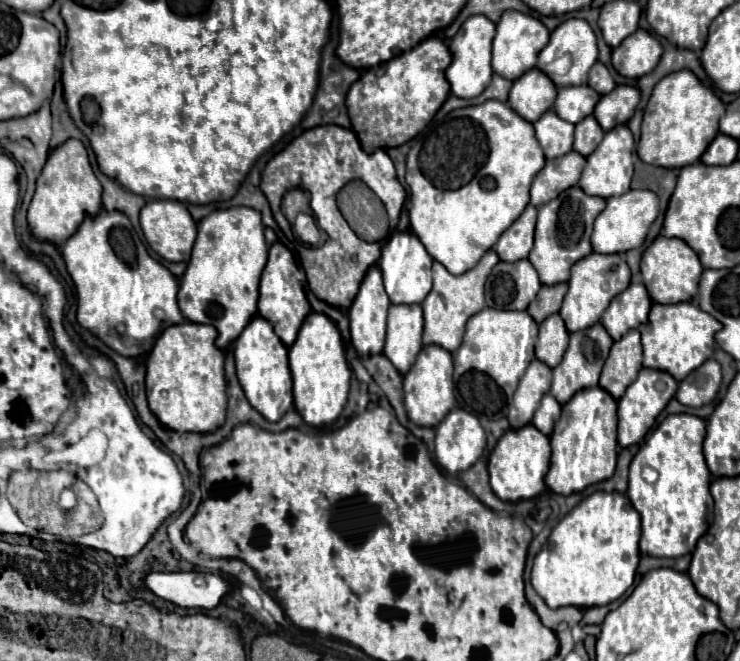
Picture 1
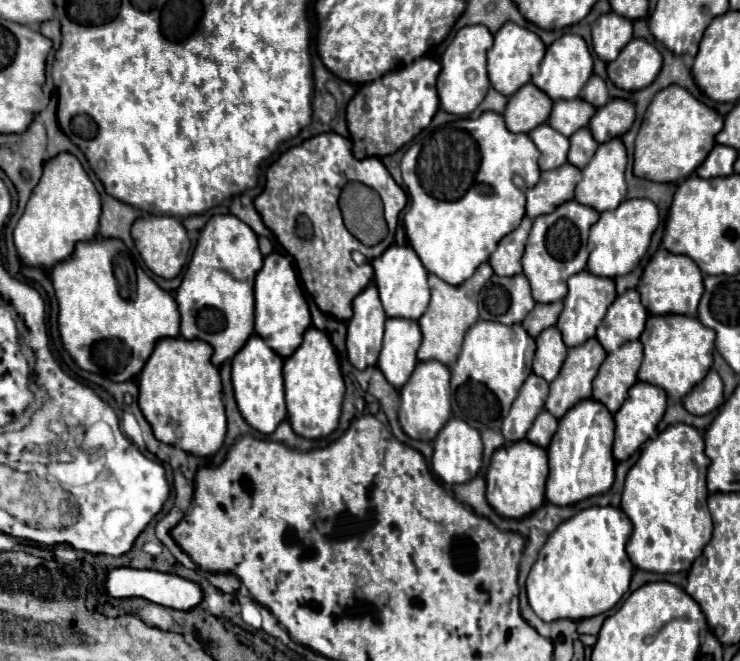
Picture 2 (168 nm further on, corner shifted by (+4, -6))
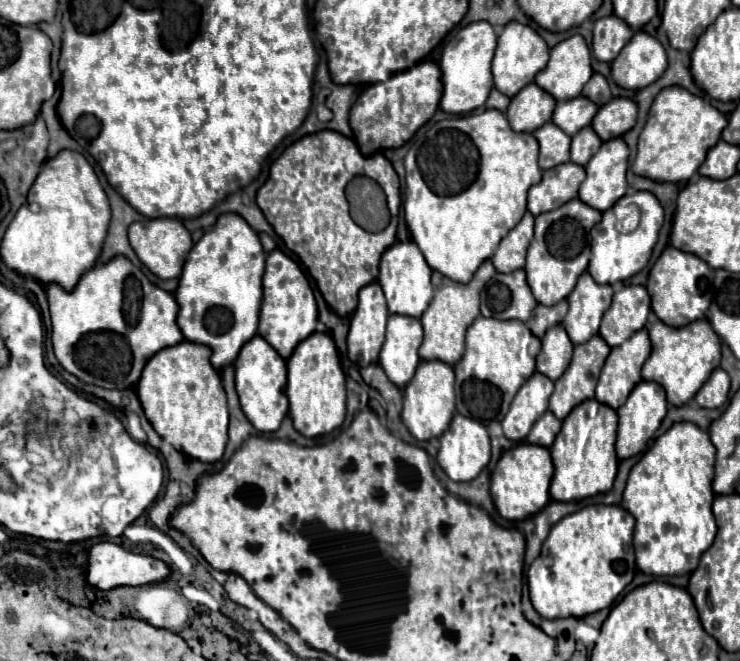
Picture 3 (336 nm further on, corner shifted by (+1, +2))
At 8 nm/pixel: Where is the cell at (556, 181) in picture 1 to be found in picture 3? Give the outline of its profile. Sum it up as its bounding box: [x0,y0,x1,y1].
[527,162,585,216]

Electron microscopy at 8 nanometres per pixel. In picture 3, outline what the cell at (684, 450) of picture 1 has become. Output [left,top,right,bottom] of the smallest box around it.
[621,422,717,576]

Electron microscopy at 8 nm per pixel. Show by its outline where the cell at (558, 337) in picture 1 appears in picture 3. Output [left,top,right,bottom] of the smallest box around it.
[537,326,573,382]

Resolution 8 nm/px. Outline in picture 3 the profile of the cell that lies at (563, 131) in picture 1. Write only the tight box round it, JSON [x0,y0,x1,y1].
[533,122,571,170]

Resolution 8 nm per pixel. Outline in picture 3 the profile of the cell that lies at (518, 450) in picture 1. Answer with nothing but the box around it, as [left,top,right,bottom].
[491,442,553,520]

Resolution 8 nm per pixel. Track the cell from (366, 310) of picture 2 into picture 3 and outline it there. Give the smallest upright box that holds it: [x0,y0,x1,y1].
[347,282,387,366]

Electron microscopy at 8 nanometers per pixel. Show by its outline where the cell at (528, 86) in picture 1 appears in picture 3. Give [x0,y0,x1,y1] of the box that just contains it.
[507,84,555,132]

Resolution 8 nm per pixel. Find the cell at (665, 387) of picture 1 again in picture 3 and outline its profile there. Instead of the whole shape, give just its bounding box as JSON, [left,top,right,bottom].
[615,380,667,460]

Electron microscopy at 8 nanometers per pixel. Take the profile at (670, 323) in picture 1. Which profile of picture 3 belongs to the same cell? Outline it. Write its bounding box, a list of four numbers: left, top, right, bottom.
[643,320,721,406]

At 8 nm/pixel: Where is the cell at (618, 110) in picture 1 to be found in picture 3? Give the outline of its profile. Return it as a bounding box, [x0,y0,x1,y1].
[591,98,637,140]

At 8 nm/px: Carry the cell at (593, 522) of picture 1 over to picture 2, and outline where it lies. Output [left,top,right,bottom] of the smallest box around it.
[526,506,634,622]

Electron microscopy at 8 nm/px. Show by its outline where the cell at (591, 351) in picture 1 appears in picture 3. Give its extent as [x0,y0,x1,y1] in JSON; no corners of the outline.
[549,336,611,420]

